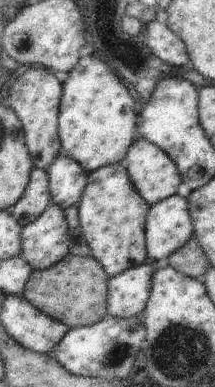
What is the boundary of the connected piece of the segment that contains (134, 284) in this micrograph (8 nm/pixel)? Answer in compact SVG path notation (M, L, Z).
M148 261L110 277L107 283L108 316L133 318L143 313L156 266Z

